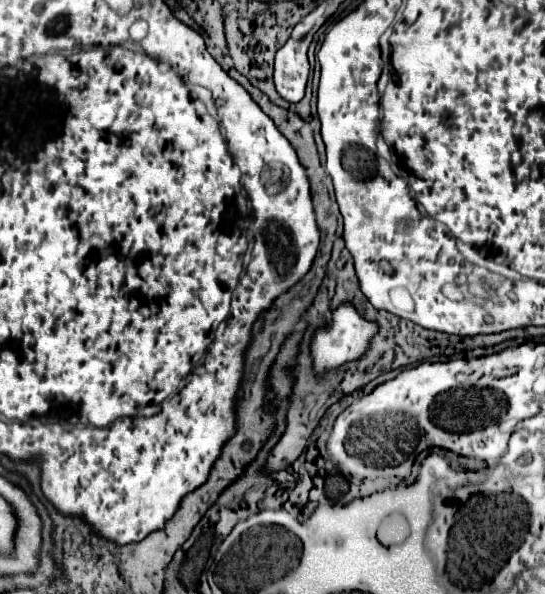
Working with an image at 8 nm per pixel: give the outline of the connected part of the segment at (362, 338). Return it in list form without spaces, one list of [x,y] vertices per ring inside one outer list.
[[[351,302],[339,304],[335,310],[331,310],[331,320],[327,320],[323,326],[319,326],[311,340],[311,360],[313,360],[313,372],[323,374],[337,370],[339,366],[359,360],[367,354],[371,340],[377,336],[379,324],[373,320],[363,318],[357,308]]]

